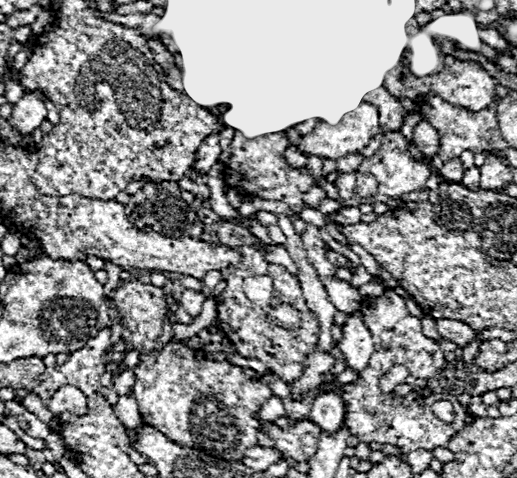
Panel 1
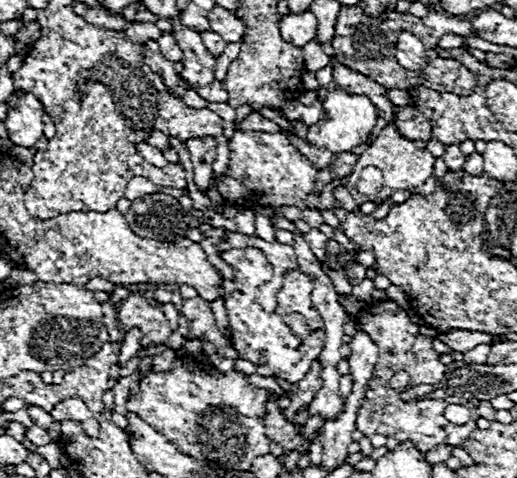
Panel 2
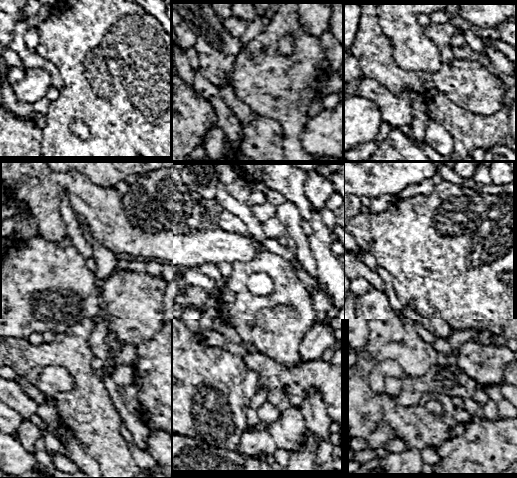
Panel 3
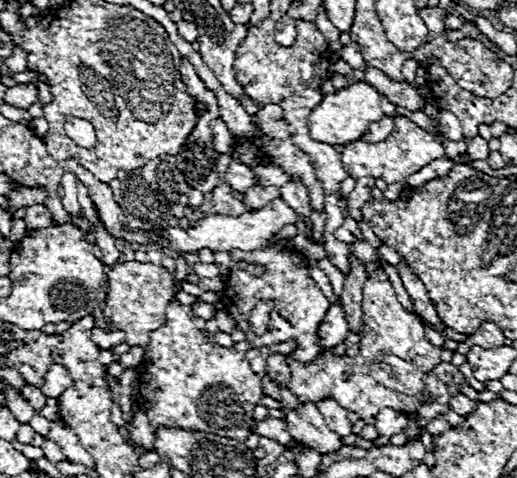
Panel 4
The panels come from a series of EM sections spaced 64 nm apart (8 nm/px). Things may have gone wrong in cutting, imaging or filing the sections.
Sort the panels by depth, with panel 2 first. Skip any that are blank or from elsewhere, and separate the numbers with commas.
2, 1, 3, 4

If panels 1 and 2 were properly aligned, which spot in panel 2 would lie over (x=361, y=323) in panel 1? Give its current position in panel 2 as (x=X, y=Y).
(x=366, y=329)

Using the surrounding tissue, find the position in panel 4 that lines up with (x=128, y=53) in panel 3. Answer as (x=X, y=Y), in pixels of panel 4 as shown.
(x=124, y=56)

